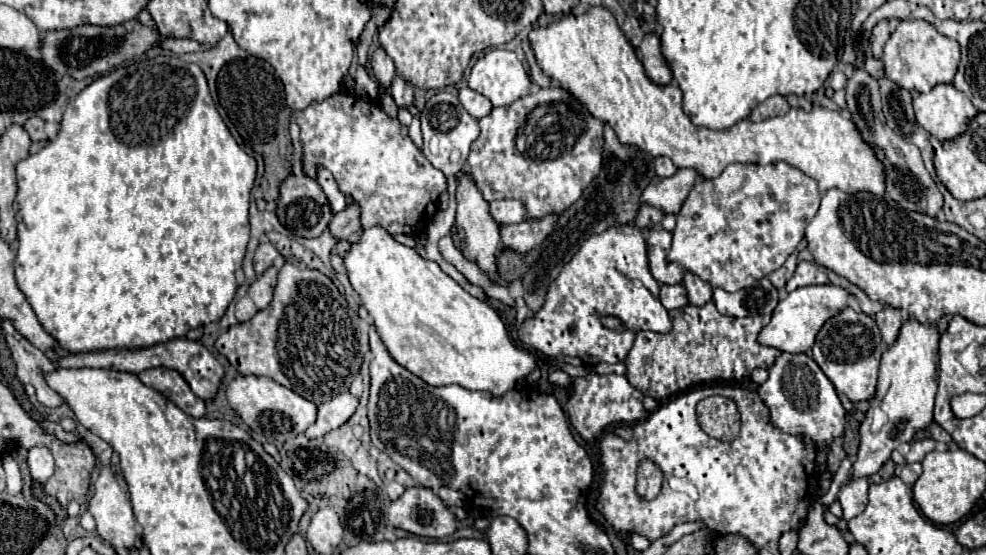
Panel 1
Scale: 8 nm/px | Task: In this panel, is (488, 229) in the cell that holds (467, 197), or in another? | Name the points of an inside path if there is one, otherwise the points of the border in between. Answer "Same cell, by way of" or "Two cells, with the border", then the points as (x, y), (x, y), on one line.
Same cell, by way of (474, 215)

